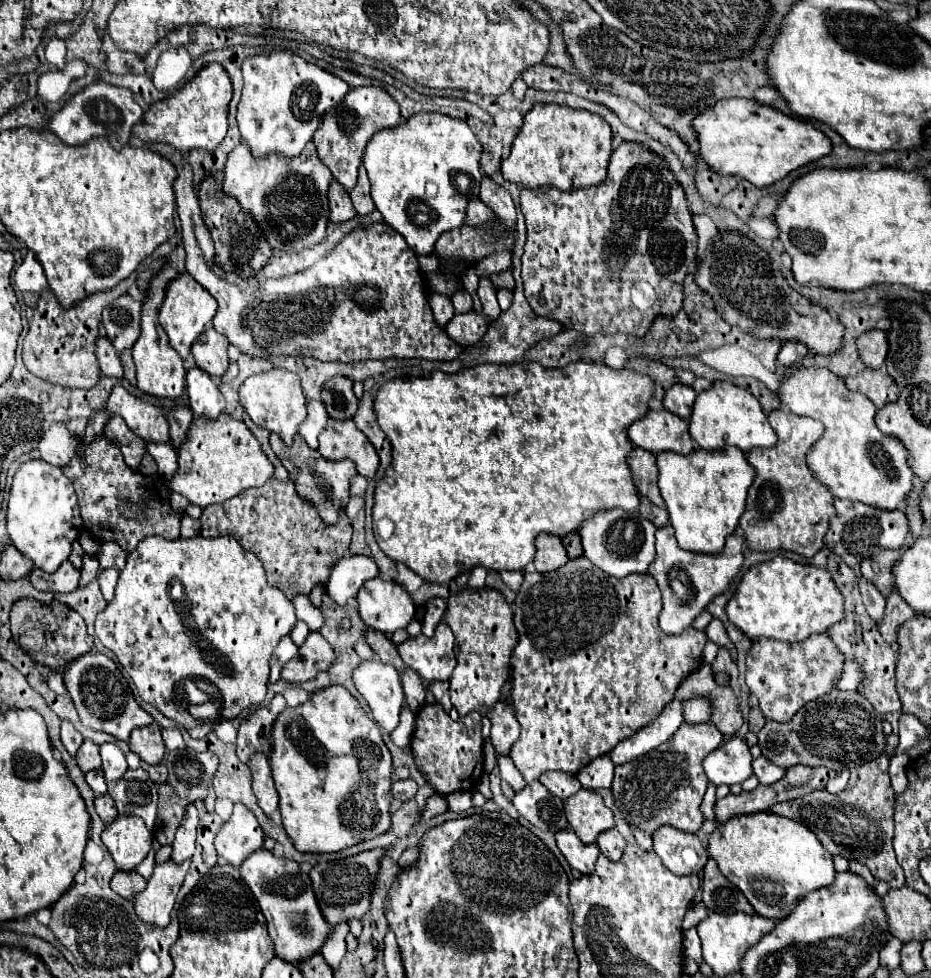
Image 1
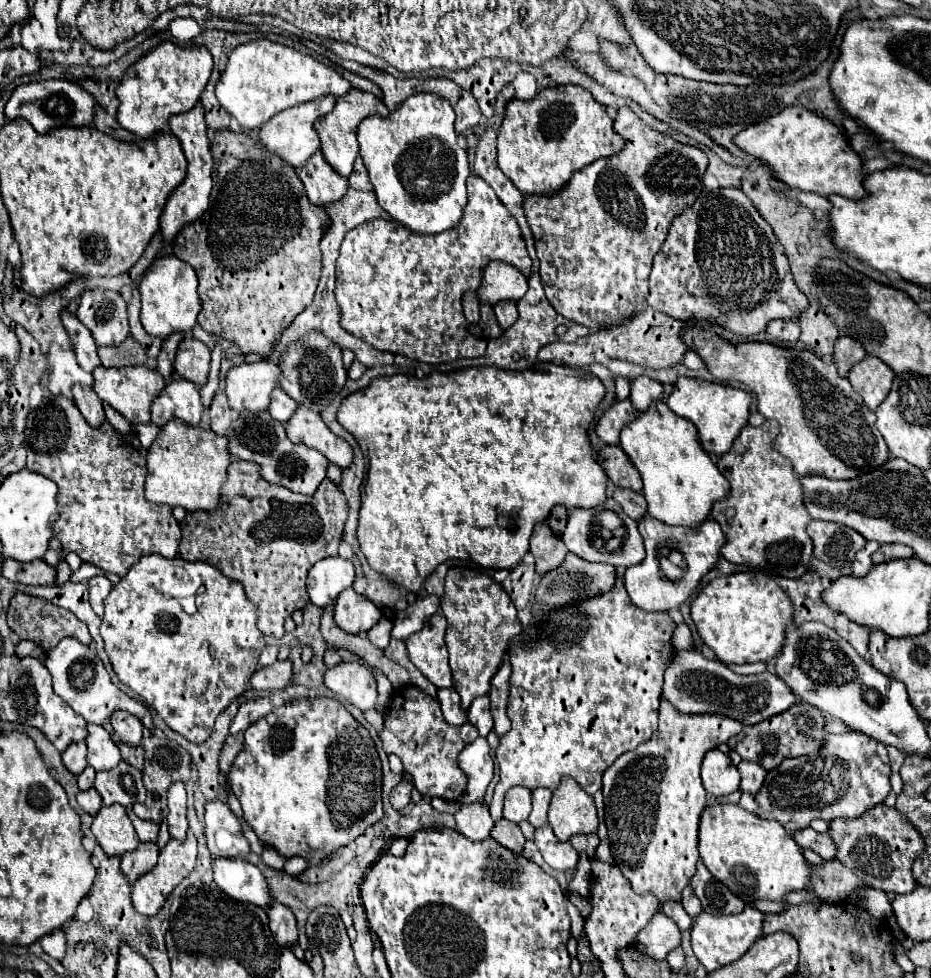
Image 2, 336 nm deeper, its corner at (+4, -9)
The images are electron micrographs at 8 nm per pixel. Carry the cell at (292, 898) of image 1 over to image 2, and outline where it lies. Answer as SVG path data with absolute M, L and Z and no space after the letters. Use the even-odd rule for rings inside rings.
M216 856L212 870L216 886L222 888L222 892L228 896L234 896L234 900L252 902L262 908L272 900L266 888L266 878L254 864L248 864L240 858Z

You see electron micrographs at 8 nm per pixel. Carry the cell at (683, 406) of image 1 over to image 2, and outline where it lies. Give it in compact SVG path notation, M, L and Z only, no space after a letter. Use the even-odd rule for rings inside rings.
M638 376L638 378L630 380L630 402L640 412L644 412L654 400L662 398L662 392L664 392L662 384L652 378Z

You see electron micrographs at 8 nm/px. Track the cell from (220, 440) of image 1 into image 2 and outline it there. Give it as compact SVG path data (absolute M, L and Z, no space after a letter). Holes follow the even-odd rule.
M168 420L160 428L160 434L148 450L148 474L146 474L146 500L154 504L166 504L170 508L214 510L218 506L218 492L226 482L226 468L230 454L226 450L226 438L214 436L214 432L200 426L182 424L182 420Z

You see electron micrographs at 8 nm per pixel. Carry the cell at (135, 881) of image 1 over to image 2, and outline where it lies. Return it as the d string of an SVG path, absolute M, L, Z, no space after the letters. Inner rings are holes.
M140 842L134 852L126 852L122 856L122 872L130 882L134 882L140 874L154 868L158 858L156 842Z

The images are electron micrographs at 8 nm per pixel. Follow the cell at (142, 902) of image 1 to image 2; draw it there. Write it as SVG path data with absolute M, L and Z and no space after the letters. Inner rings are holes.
M188 830L184 840L170 838L170 842L160 850L158 864L152 870L148 870L146 874L142 874L132 884L132 904L134 904L134 908L144 916L154 916L162 908L162 904L166 902L170 892L194 870L194 862L196 862L196 838L194 838L194 834Z

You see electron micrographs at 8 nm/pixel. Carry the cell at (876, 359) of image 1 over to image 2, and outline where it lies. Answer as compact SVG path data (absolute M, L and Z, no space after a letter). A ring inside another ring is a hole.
M840 336L840 338L836 340L832 358L834 358L834 364L836 364L840 376L846 378L848 372L850 372L850 368L852 368L858 360L862 360L864 356L866 356L866 352L864 352L864 348L862 348L862 344L860 344L858 340L854 340L854 338L850 338L850 336Z

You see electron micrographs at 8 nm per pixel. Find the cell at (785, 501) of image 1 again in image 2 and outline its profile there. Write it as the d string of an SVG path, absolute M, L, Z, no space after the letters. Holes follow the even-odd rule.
M764 420L758 428L742 428L732 448L716 462L722 476L730 482L730 494L712 504L710 516L726 534L726 544L720 554L724 554L728 562L758 568L770 576L798 578L810 568L812 560L812 540L806 534L806 526L812 518L806 508L802 508L798 474L792 470L792 464L772 448L776 434L778 426L772 420Z

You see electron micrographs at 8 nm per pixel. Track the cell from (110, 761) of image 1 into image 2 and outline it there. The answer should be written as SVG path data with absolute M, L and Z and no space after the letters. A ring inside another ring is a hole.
M88 724L86 730L88 730L88 736L86 736L88 764L96 770L114 768L114 764L118 764L120 760L120 750L112 734L98 724Z

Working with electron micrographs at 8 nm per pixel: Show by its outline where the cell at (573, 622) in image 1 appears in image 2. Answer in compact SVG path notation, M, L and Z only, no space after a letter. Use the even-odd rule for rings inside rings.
M618 578L610 592L554 612L532 648L512 646L508 650L512 662L508 718L512 728L500 738L496 748L500 781L489 806L495 822L503 817L504 794L512 786L524 786L530 790L546 786L554 790L562 776L570 776L584 792L594 794L602 788L602 774L606 768L612 766L620 754L634 750L656 732L666 670L666 652L662 656L662 648L672 652L668 646L674 626L676 624L666 612L642 612L640 608L634 608L626 596L626 588L622 588L622 580Z

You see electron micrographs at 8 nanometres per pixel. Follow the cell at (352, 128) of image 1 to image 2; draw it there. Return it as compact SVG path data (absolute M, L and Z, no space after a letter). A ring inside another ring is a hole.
M352 88L346 96L340 96L334 110L320 116L316 120L316 130L320 134L320 148L322 148L322 154L326 156L328 164L340 172L340 176L348 178L350 172L352 172L352 166L354 166L354 160L358 156L358 140L356 140L356 126L360 124L360 120L364 120L366 116L372 116L372 114L380 114L380 116L386 116L390 114L390 110L382 104L380 98L376 98L374 94L370 92L362 92L358 88Z

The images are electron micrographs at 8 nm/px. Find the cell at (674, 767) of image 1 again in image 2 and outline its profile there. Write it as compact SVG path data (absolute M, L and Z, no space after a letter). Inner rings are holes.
M670 704L660 706L660 726L650 740L642 742L636 750L622 754L604 772L604 806L606 826L610 838L610 850L616 866L630 880L636 894L654 894L660 904L682 900L682 890L688 886L700 860L698 854L698 824L706 806L706 790L700 780L700 764L708 750L728 742L742 730L742 724L734 718L720 714L682 714Z

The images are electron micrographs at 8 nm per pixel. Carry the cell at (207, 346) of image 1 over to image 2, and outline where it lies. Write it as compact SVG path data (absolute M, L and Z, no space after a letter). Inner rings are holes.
M186 338L180 342L174 360L174 372L178 372L178 376L202 386L208 380L208 366L210 348L204 342L194 338Z

